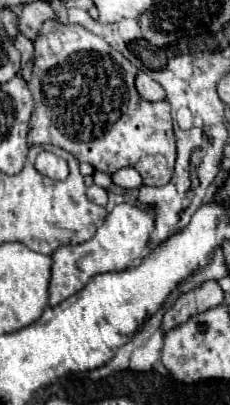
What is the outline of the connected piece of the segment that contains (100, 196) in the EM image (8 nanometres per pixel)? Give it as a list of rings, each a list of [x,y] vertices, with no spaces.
[[[90,185],[90,187],[88,187],[88,199],[94,201],[96,205],[106,207],[106,203],[108,203],[108,193],[106,193],[106,189],[102,189],[102,187],[98,187],[98,185]]]

